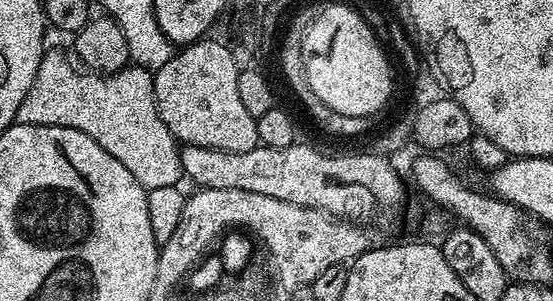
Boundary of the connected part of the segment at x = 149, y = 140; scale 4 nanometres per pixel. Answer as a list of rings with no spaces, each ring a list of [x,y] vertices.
[[[45,50],[38,73],[34,73],[34,81],[30,81],[30,93],[26,93],[22,105],[18,105],[16,122],[73,127],[86,133],[86,137],[94,137],[114,161],[126,165],[134,181],[147,192],[177,186],[184,174],[180,147],[156,108],[153,72],[127,65],[112,74],[85,74],[76,75],[62,52]]]

